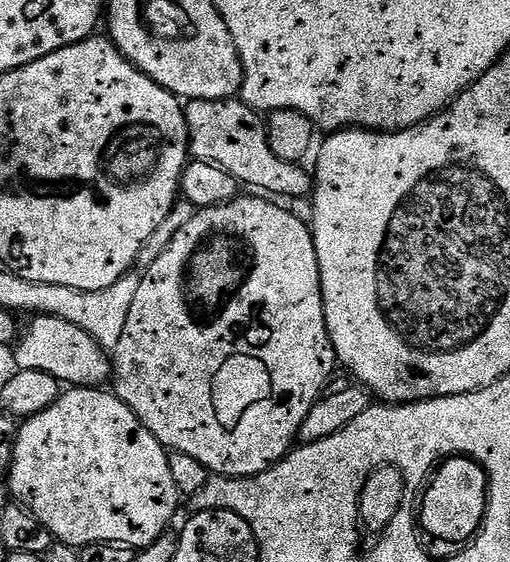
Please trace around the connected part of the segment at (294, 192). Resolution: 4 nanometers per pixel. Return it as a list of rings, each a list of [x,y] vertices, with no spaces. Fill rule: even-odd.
[[[242,99],[193,100],[186,105],[185,111],[191,143],[189,152],[194,159],[221,166],[221,170],[233,174],[233,178],[238,180],[240,185],[247,187],[248,184],[251,187],[248,189],[258,190],[275,198],[307,198],[312,195],[312,173],[308,169],[306,172],[299,164],[290,164],[273,154],[264,117],[244,104]]]

